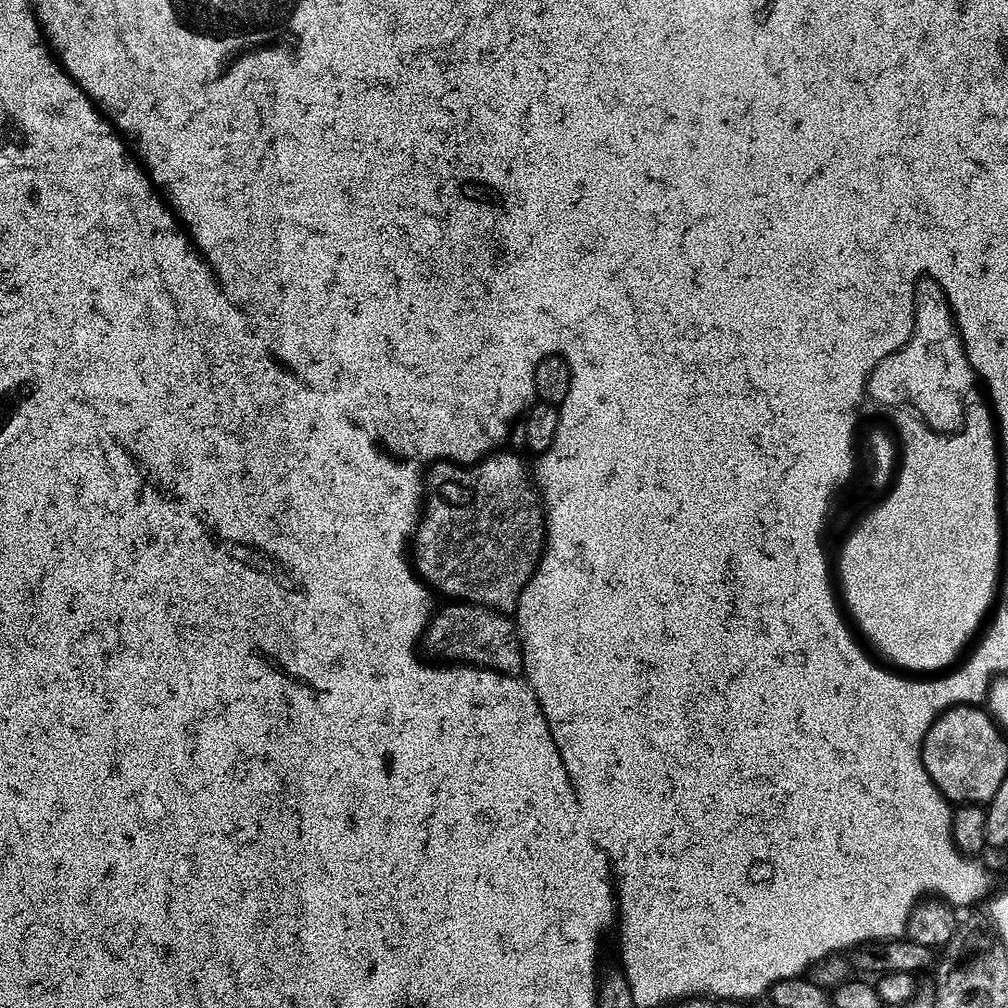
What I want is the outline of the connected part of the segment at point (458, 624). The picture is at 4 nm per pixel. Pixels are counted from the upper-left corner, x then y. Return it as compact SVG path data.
M448 602L444 609L437 611L428 621L422 637L423 647L428 647L436 656L448 658L450 662L463 662L467 665L483 663L487 668L495 668L502 674L516 674L521 671L524 655L520 652L520 638L516 634L516 625L505 613L495 612L484 604L469 604L467 602Z

